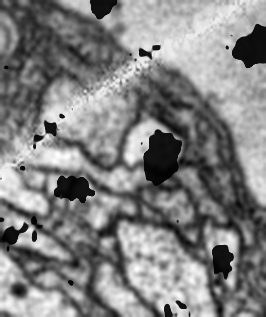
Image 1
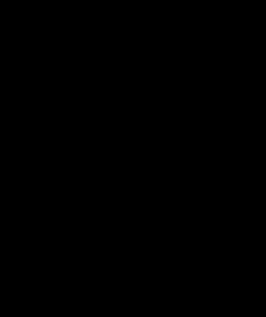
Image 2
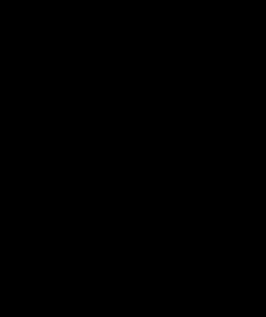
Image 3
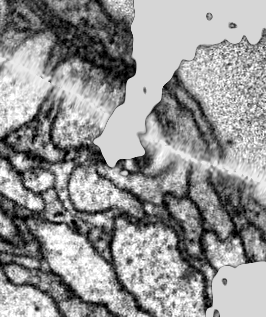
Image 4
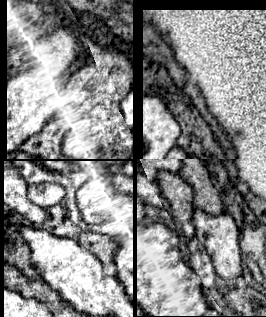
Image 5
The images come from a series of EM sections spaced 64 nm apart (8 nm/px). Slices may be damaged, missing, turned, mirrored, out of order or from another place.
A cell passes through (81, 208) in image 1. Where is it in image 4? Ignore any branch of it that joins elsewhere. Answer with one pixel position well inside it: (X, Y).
(89, 191)

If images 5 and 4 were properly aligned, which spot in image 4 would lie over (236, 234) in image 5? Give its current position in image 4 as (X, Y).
(247, 256)

